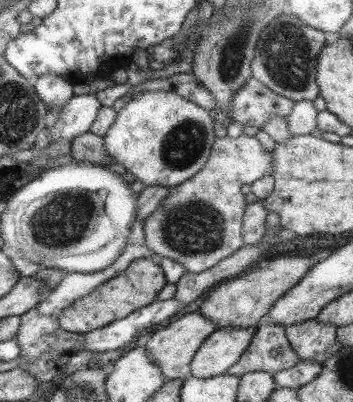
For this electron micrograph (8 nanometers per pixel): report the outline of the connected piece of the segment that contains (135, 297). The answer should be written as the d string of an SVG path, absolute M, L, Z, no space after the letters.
M149 258L135 259L117 276L109 278L89 294L76 299L63 309L63 312L59 314L59 327L68 332L82 334L105 326L109 322L120 320L133 310L155 301L157 293L166 283L163 271Z

